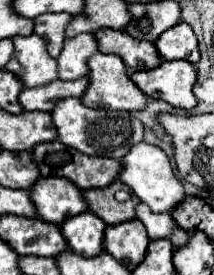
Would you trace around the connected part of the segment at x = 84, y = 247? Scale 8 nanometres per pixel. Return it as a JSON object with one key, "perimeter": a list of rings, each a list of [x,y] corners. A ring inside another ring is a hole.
{"perimeter":[[[82,213],[78,217],[66,219],[60,229],[74,253],[82,257],[96,257],[104,251],[106,223],[94,213]]]}

